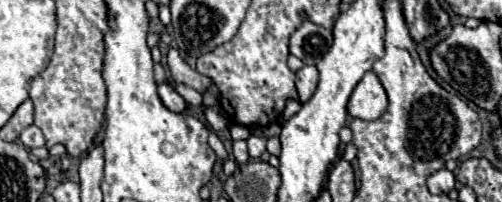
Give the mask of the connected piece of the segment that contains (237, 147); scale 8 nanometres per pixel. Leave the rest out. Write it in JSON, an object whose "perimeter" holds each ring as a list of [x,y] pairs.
{"perimeter":[[[242,139],[242,141],[234,141],[232,145],[234,145],[234,157],[236,157],[236,161],[238,163],[246,163],[250,159],[250,155],[248,155],[248,143]]]}

